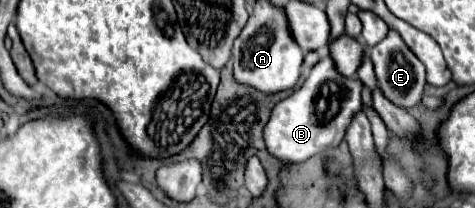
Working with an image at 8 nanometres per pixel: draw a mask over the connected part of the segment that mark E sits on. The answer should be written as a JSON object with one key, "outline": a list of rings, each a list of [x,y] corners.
{"outline":[[[388,31],[386,39],[382,43],[372,47],[370,59],[376,69],[376,79],[382,89],[382,93],[396,103],[398,107],[414,107],[422,99],[422,89],[426,85],[426,71],[422,67],[422,61],[402,43],[402,37],[396,31]]]}

